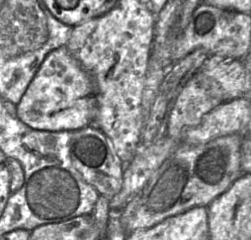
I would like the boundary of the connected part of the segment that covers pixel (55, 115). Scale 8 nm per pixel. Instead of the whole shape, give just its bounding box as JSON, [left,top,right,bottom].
[16,45,97,130]

